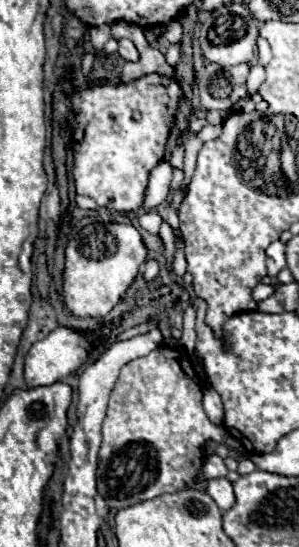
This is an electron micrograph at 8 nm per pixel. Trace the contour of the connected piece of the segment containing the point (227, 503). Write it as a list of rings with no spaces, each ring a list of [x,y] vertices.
[[[210,479],[208,495],[216,501],[216,505],[222,511],[232,509],[232,505],[236,503],[236,497],[234,497],[234,491],[232,491],[232,483],[228,479]]]

